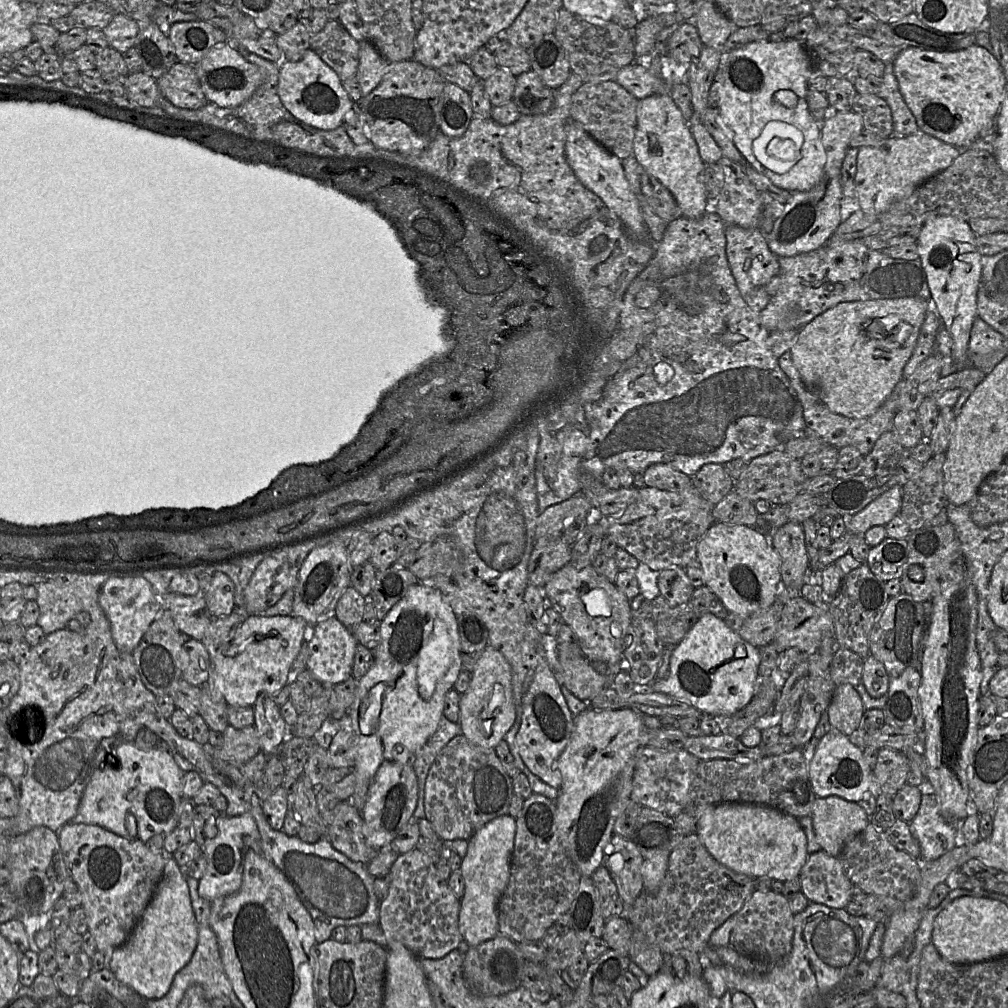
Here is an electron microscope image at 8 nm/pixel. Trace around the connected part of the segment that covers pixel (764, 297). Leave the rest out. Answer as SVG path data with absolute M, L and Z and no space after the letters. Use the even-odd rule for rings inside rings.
M727 225L725 234L726 256L740 294L753 311L760 313L771 298L765 286L779 274L778 257L769 249L766 236L758 227L743 228Z

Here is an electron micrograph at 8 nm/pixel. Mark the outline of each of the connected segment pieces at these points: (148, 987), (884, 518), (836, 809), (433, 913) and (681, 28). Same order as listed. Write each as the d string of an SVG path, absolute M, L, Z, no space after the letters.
M172 857L165 862L162 878L128 940L111 951L109 969L115 977L144 999L160 999L169 991L175 975L189 962L197 945L197 926L185 875Z
M895 485L869 503L863 510L852 516L848 533L864 536L873 526L885 526L899 514L902 502L902 485Z
M838 796L816 797L811 818L822 851L833 857L838 857L845 843L870 822L856 802Z
M417 848L399 854L390 872L388 893L380 902L379 927L389 941L397 941L417 958L439 959L465 943L459 931L460 899L439 878L436 867Z
M692 22L678 24L668 39L668 55L681 64L696 59L703 48L696 27Z

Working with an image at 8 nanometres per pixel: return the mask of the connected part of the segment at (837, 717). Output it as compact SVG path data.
M851 684L837 686L827 708L832 729L847 736L860 726L864 711L861 697Z

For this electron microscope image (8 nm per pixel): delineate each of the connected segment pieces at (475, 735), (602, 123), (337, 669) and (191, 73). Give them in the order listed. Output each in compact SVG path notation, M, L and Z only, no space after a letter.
M488 644L471 672L468 689L460 695L458 724L461 734L474 747L495 750L498 743L504 740L514 720L511 667L504 655Z
M616 81L587 83L573 94L570 117L578 122L598 143L620 160L633 156L633 141L637 125L636 99Z
M329 616L311 629L311 639L308 642L307 670L324 687L333 686L352 677L354 654L357 646L352 631L346 628L335 616Z
M178 60L157 80L157 84L162 96L176 107L196 110L208 102L201 88L195 65Z

